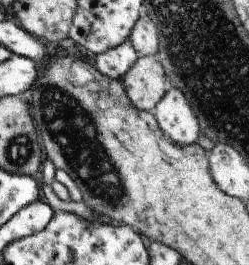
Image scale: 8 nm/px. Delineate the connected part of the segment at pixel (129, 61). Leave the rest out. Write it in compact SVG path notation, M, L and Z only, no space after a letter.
M126 39L118 47L108 49L104 53L98 53L94 67L103 76L121 81L138 57L130 39Z

